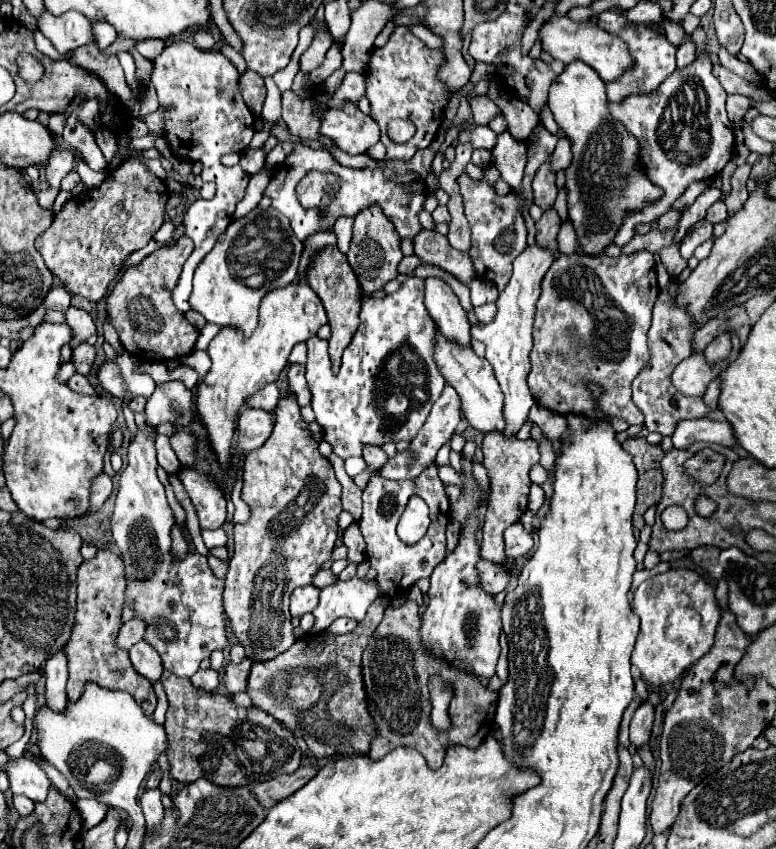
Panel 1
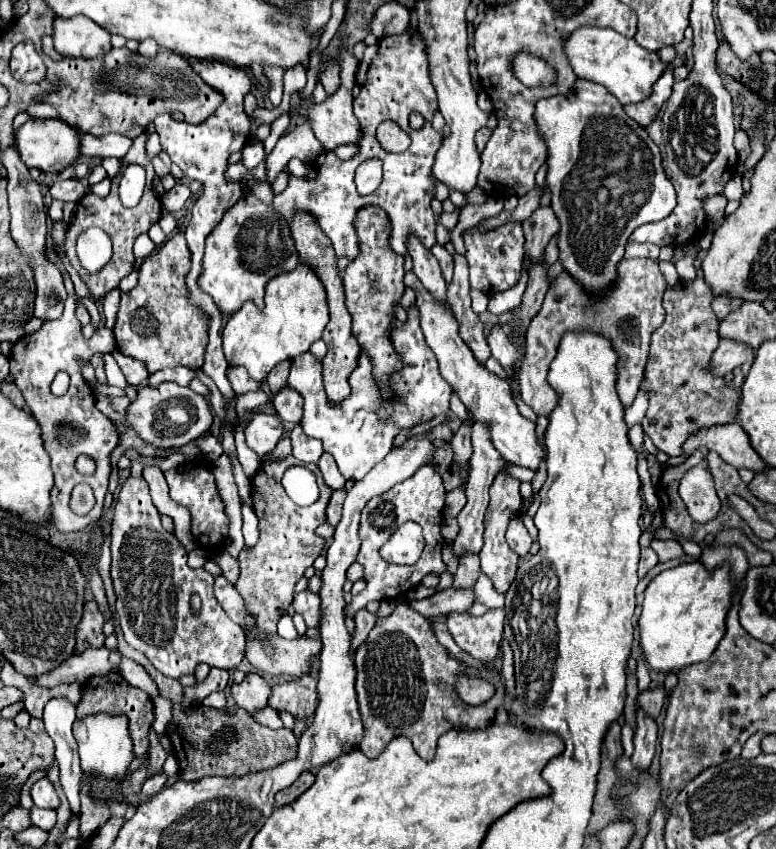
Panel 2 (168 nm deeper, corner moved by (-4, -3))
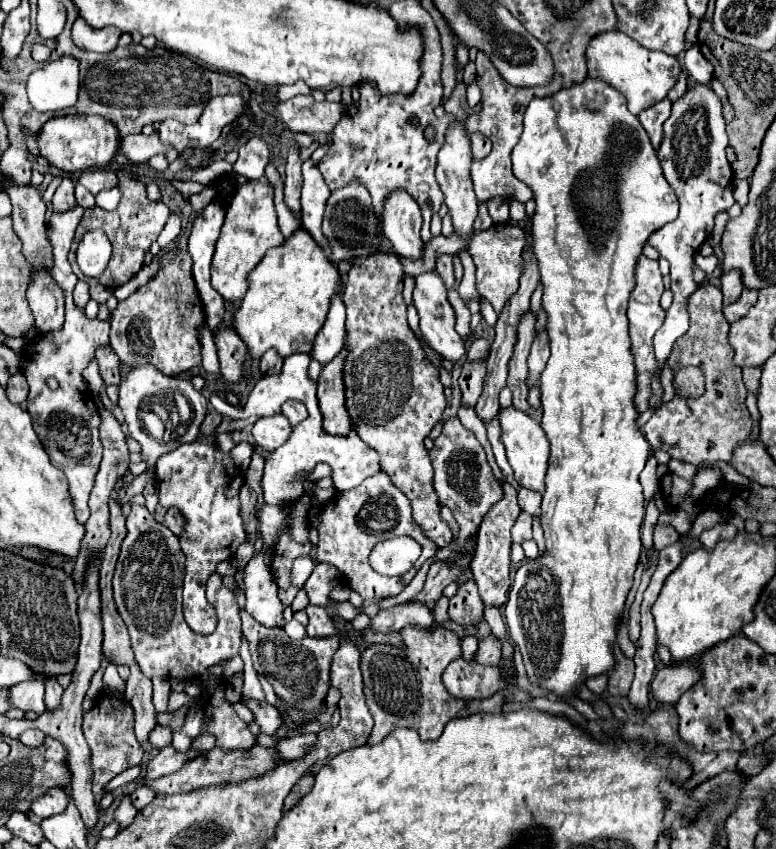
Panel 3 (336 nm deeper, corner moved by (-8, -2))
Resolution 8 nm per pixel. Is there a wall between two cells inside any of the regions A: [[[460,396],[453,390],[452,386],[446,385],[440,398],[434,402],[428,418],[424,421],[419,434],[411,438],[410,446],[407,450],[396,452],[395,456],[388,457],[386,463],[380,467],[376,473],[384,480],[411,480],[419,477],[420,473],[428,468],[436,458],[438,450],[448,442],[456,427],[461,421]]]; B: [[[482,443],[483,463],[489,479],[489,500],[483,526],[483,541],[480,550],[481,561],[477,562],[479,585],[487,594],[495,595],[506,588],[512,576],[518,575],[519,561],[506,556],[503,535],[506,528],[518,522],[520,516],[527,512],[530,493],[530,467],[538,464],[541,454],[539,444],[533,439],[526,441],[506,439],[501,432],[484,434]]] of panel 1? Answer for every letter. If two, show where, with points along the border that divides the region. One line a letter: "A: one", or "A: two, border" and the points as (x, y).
A: one
B: two, border (481, 560), (487, 559), (493, 562), (500, 562), (512, 575)

